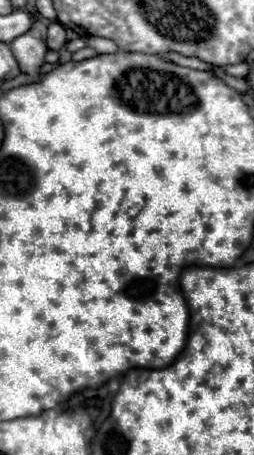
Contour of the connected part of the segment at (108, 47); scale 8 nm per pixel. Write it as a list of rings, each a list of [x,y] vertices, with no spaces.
[[[90,35],[90,37],[86,37],[86,39],[88,39],[88,45],[94,47],[98,53],[116,53],[116,51],[118,51],[118,47],[116,47],[116,43],[114,43],[112,39],[94,37],[94,35]]]

